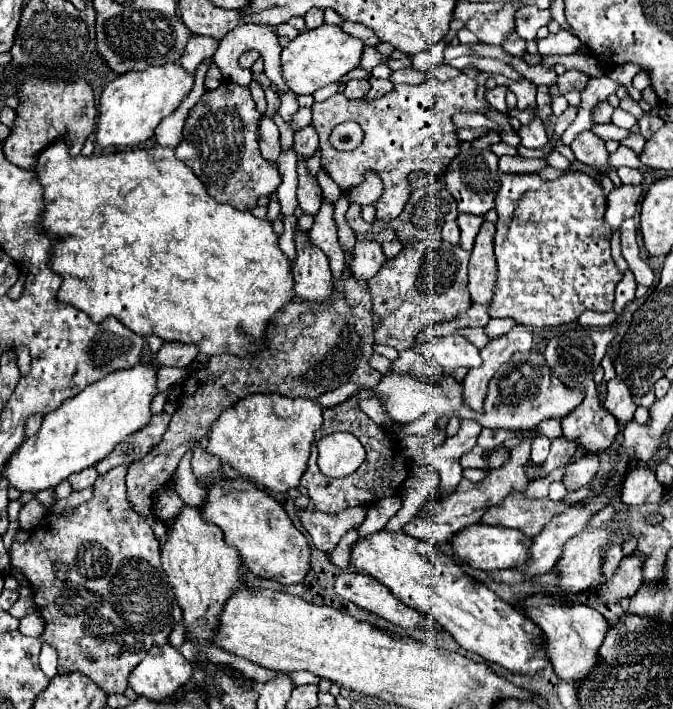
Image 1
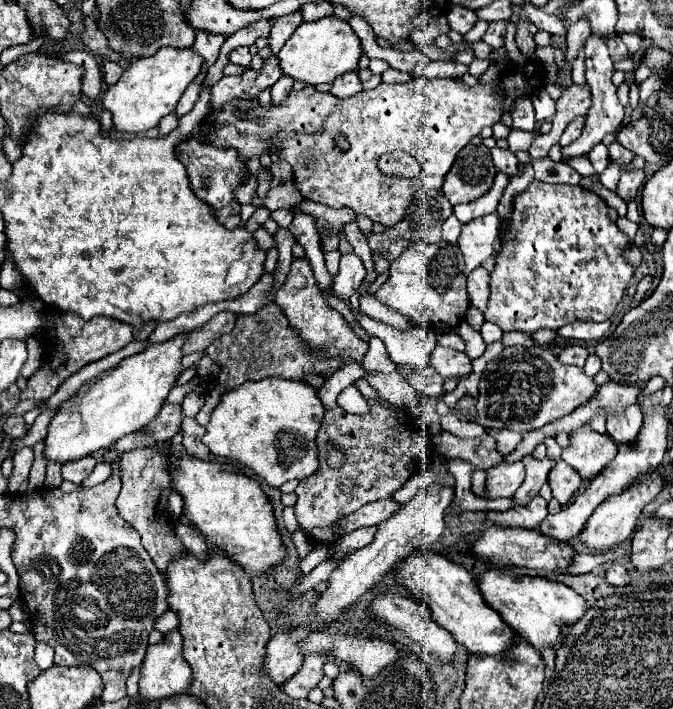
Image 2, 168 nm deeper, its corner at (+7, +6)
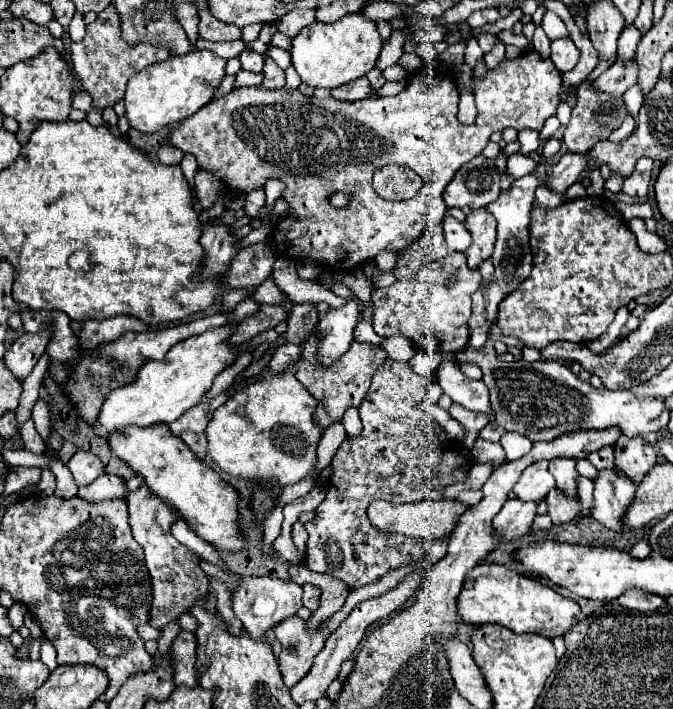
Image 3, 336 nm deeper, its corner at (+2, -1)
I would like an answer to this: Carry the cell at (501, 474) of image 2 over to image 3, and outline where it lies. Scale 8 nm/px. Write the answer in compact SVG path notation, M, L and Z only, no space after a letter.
M542 460L542 462L530 464L522 472L520 480L514 486L514 494L520 500L540 500L550 492L550 488L554 488L554 478L548 472L548 462Z

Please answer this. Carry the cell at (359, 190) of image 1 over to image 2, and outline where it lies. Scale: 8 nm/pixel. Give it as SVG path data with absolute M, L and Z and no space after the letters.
M329 209L329 215L319 215L319 219L315 219L323 253L339 249L339 231L349 221L355 221L355 213L351 209Z

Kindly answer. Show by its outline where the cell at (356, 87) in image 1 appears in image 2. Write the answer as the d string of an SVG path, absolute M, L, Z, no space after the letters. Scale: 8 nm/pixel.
M347 71L343 73L341 77L337 77L333 81L333 87L331 87L331 93L337 95L337 97L351 97L355 93L359 93L363 87L361 87L361 81L359 81L359 75L357 71Z

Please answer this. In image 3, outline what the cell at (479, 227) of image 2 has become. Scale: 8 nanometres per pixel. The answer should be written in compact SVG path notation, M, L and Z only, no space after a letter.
M482 208L474 210L468 214L464 222L466 230L472 234L472 244L466 250L468 256L468 266L476 270L484 260L488 260L494 252L494 242L496 242L496 230L494 230L494 216Z

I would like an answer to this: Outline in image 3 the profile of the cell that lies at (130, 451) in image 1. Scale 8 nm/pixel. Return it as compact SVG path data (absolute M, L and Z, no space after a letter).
M200 404L194 406L190 410L186 410L186 414L182 414L182 418L178 418L176 422L170 422L170 430L174 436L180 436L184 430L192 430L192 432L204 432L208 418L206 418L206 408L208 404Z

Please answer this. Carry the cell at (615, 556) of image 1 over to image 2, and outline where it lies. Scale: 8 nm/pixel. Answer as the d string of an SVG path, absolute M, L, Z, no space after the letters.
M613 563L607 573L605 573L605 579L609 585L613 587L627 587L627 585L633 585L633 579L629 575L629 571L621 565L621 563Z

